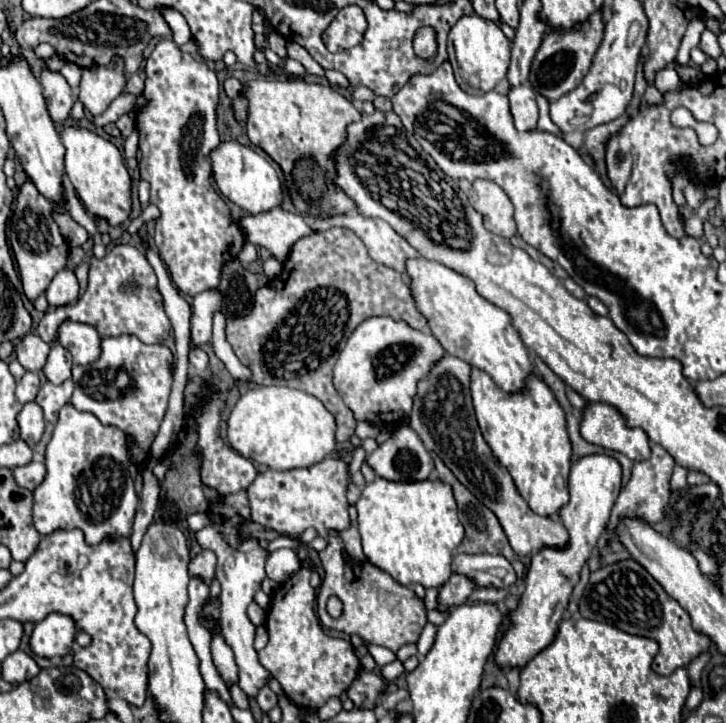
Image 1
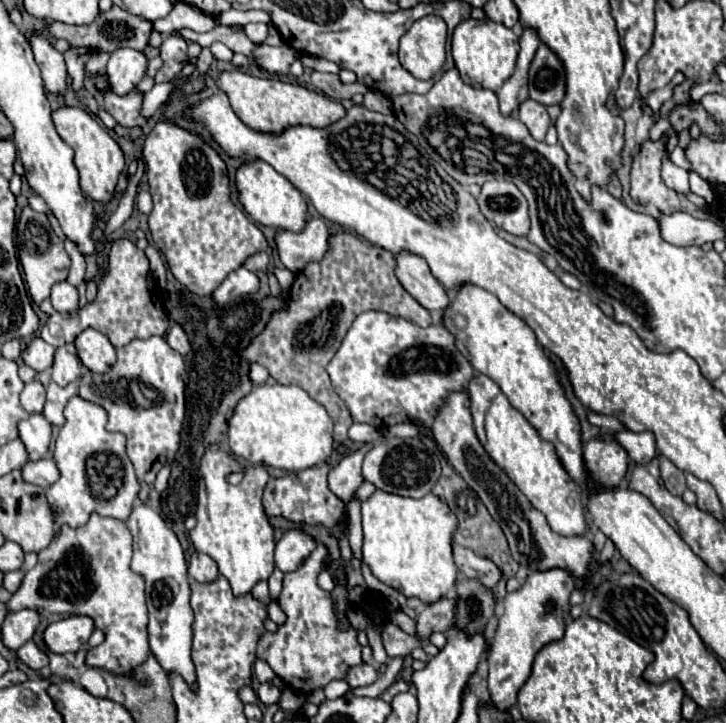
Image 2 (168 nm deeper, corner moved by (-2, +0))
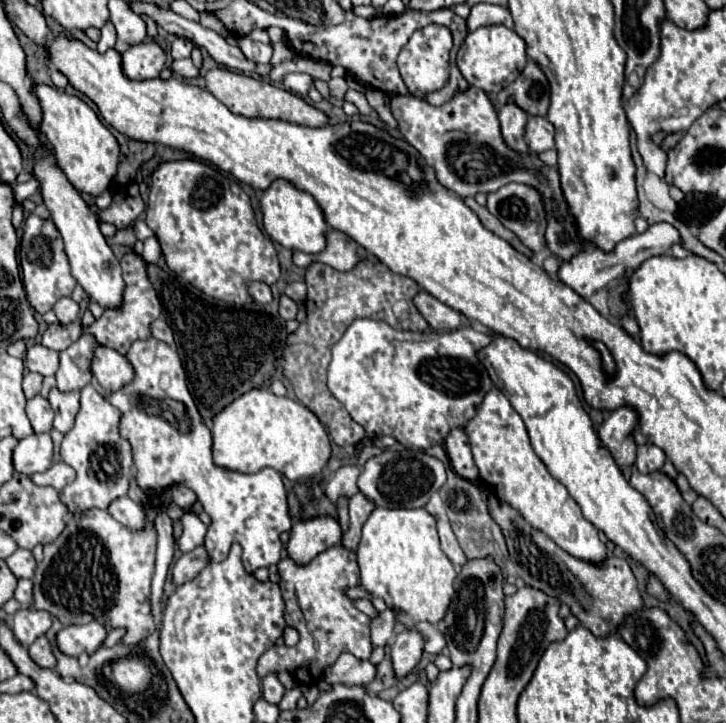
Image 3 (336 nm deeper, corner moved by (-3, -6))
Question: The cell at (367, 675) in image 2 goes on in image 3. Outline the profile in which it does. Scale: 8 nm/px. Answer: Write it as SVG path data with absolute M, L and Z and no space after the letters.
M345 653L333 663L333 667L329 667L325 671L323 679L331 685L341 683L341 685L347 685L347 687L353 687L353 685L365 687L375 679L375 665Z

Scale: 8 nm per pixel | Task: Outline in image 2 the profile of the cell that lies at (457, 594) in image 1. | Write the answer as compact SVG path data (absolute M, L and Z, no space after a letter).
M440 599L426 605L416 619L416 639L428 641L436 631L446 633L454 623L454 599Z

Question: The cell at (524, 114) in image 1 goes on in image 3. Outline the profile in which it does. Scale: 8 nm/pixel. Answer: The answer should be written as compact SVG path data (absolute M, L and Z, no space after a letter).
M531 115L525 125L525 141L533 153L541 153L555 147L553 125L539 115Z

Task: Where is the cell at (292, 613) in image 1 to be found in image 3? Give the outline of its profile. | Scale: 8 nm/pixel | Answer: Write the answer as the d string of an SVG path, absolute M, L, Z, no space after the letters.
M343 545L329 547L325 553L317 555L309 565L295 565L291 559L279 561L279 587L285 601L285 581L293 583L299 607L305 615L309 631L299 631L301 639L295 647L269 647L257 663L257 675L263 679L269 673L287 671L299 685L313 685L323 679L327 667L331 667L341 653L351 653L355 657L369 659L371 641L369 641L369 623L371 619L357 611L349 597L343 595L347 587L359 585L359 567L357 557Z

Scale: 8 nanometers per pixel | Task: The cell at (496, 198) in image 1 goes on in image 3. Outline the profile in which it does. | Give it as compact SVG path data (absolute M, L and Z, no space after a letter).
M509 183L487 195L487 209L511 229L525 247L535 253L545 249L545 215L537 191L521 183Z

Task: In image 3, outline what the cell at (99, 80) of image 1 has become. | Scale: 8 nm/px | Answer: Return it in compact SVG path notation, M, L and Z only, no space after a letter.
M157 41L131 45L121 55L121 63L127 79L133 79L133 81L155 79L165 67L165 51L157 45Z

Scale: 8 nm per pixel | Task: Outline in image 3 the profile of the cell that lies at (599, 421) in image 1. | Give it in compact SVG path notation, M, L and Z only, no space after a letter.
M647 443L647 445L639 445L637 447L637 461L635 461L635 465L637 465L637 469L641 473L659 471L663 463L665 463L665 453L657 445Z

